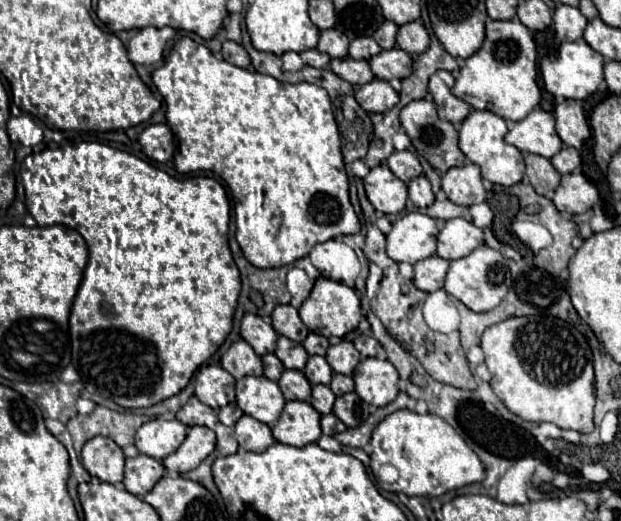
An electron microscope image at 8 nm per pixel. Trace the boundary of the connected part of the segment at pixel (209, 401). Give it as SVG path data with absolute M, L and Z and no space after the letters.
M201 366L195 374L195 396L213 410L235 400L235 378L221 366Z

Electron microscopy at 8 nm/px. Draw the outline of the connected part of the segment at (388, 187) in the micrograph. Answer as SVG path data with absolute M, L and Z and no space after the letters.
M385 164L371 168L363 180L369 202L383 214L399 214L407 204L407 184L401 182Z

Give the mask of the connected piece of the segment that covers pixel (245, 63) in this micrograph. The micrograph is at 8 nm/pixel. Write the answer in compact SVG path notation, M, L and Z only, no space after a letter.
M227 40L227 42L223 42L223 50L221 52L223 52L223 58L229 64L235 64L239 68L249 68L251 70L251 58L249 58L249 54L245 52L245 48L241 44Z

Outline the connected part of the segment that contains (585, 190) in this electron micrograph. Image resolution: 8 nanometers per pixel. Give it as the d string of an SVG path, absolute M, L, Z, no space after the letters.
M565 174L559 188L555 190L553 204L559 212L583 214L595 206L599 200L597 188L583 174Z

